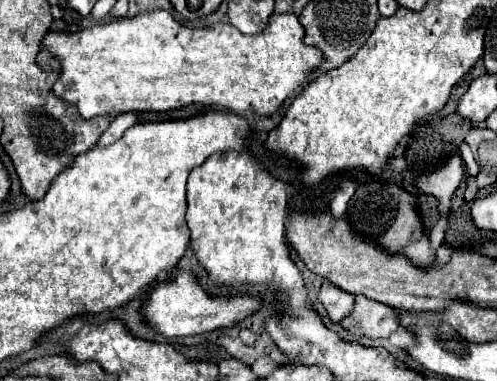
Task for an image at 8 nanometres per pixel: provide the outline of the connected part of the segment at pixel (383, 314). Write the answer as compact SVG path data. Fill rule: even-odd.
M356 296L356 306L350 316L340 320L340 324L356 336L368 338L388 338L400 326L400 310L390 308L378 300L366 296Z

